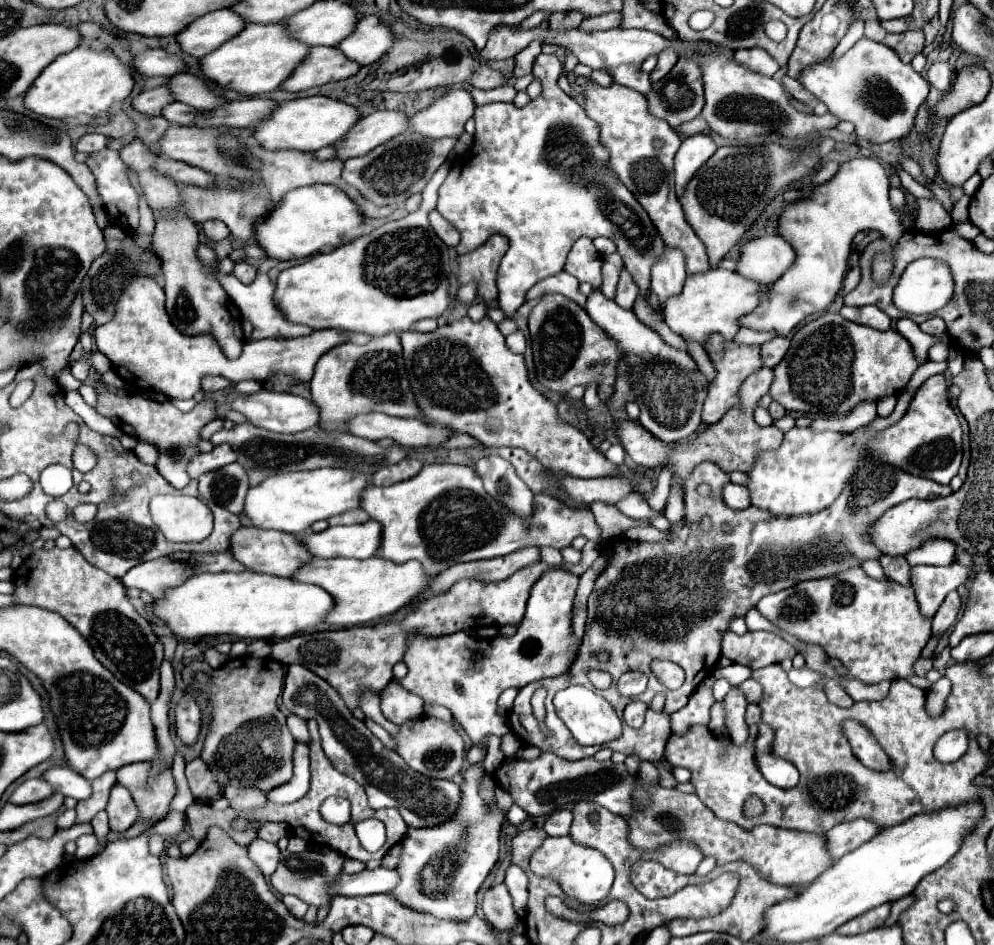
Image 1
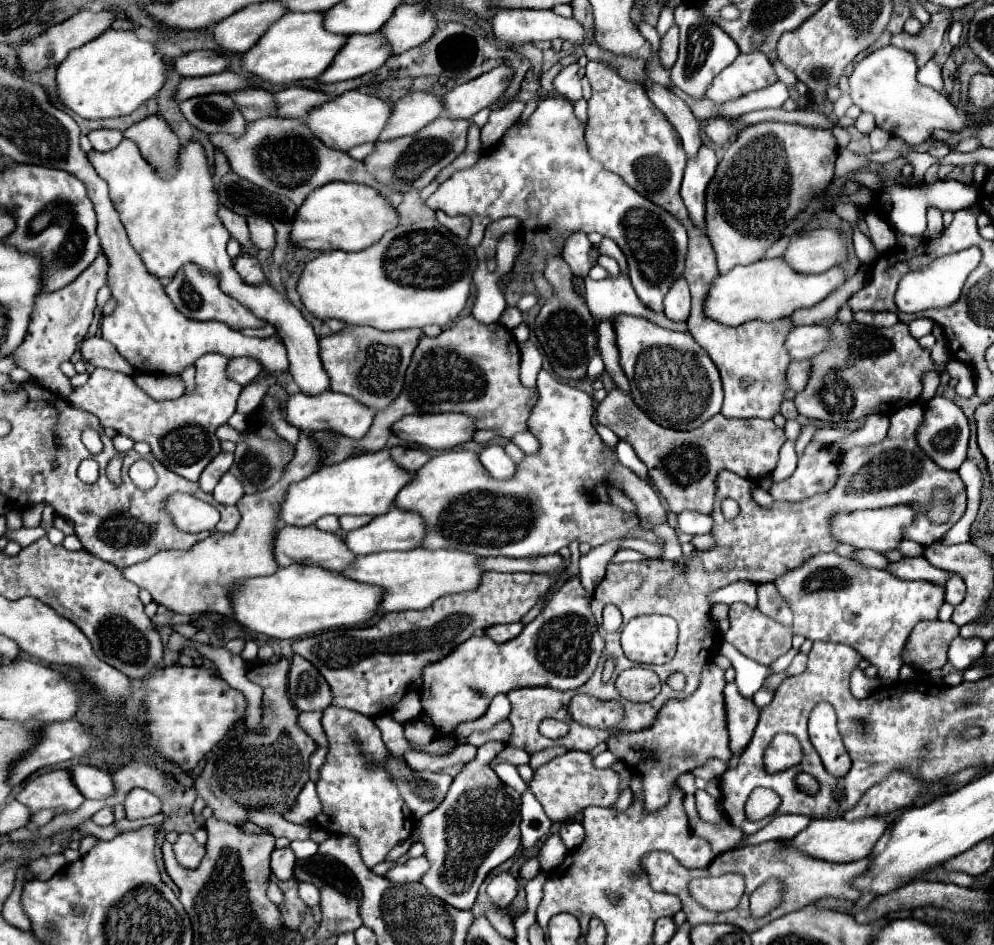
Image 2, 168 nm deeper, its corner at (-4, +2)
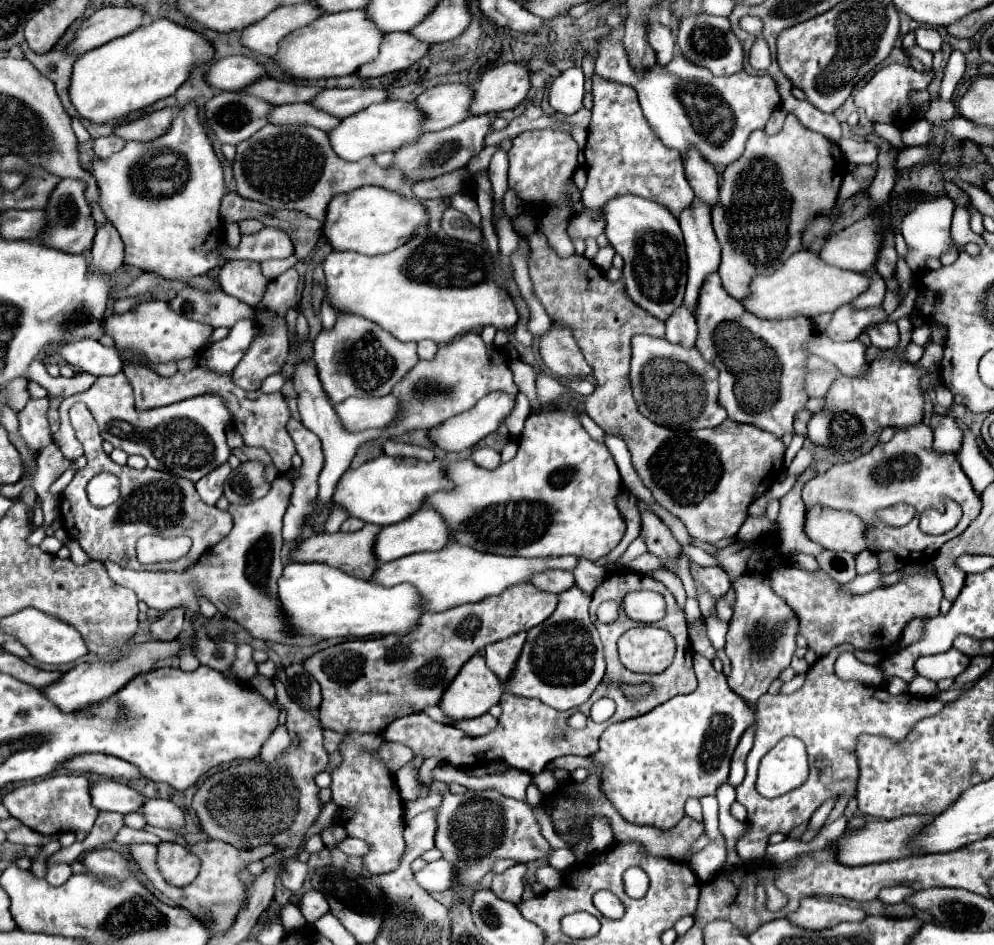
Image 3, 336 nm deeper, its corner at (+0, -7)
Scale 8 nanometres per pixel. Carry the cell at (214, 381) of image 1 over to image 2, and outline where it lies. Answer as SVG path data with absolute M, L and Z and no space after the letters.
M242 356L240 360L230 360L228 370L226 370L228 378L232 378L234 382L238 382L242 386L250 384L260 372L262 372L260 362L252 360L252 358L246 358L246 356Z

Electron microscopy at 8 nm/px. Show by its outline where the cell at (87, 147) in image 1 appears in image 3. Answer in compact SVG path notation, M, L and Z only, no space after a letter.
M108 135L108 137L100 137L100 139L94 139L94 153L100 157L100 159L106 159L114 153L118 153L122 147L126 145L126 141L120 141L120 137L116 135Z

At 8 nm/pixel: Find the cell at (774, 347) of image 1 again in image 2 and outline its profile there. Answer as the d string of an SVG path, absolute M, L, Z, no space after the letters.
M796 326L786 340L786 348L792 360L812 358L824 352L828 344L832 344L832 334L828 332L828 326Z

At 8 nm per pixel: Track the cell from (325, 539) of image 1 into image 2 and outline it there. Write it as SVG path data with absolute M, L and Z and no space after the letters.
M392 508L384 516L376 516L370 524L344 534L348 548L358 554L374 554L384 550L412 550L426 536L424 518L416 512Z

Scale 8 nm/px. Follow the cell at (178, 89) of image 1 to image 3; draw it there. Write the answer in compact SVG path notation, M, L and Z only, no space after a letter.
M292 103L292 105L278 105L270 109L268 123L272 125L312 125L322 131L330 131L340 123L340 119L320 113L318 109L312 109L308 103Z

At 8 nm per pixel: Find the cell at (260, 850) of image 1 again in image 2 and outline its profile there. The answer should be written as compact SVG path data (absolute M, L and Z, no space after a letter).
M286 846L272 852L272 874L278 880L290 880L294 876L294 864L296 864L296 856L292 848Z

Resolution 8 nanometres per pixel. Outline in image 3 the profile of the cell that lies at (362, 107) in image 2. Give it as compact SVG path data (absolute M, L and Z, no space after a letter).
M384 101L362 109L350 117L344 117L336 129L328 133L334 153L344 161L360 161L362 157L378 155L384 151L394 151L400 145L416 141L420 137L422 115L416 109L416 103L404 101Z

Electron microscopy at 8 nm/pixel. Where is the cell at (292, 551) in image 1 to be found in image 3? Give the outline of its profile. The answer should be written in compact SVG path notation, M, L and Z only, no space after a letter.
M364 525L360 531L356 533L316 533L308 539L302 539L296 543L296 547L290 553L290 561L298 561L298 563L324 563L330 567L336 567L352 577L358 579L370 579L370 575L374 573L374 569L378 567L378 561L372 555L372 545L374 545L374 537L380 531L380 525Z

